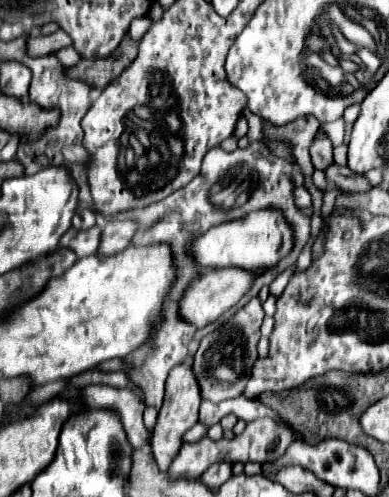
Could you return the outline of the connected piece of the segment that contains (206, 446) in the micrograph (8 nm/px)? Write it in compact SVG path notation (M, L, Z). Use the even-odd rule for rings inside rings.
M261 417L261 419L251 421L245 427L245 431L235 439L213 441L209 437L203 437L197 443L185 443L179 449L175 461L169 465L169 473L171 473L171 477L201 477L207 471L207 467L211 467L213 463L219 463L219 461L229 461L229 463L251 461L251 463L259 463L259 465L275 463L293 441L295 441L295 435L285 423L279 423L271 417Z

